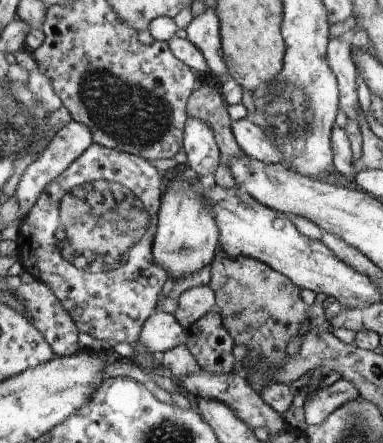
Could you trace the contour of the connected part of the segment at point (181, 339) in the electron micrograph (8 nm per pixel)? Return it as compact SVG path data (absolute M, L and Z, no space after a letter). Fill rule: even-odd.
M159 310L146 320L139 341L143 341L146 347L161 355L179 345L187 345L188 340L188 330L185 330L178 318Z

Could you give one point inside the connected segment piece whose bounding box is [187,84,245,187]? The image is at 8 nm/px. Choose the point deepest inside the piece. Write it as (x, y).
(207, 103)

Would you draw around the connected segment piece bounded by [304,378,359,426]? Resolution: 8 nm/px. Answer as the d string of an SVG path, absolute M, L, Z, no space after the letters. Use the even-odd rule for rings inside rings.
M340 378L337 382L316 391L305 402L305 420L308 425L319 426L340 406L359 397L359 390L353 382Z

